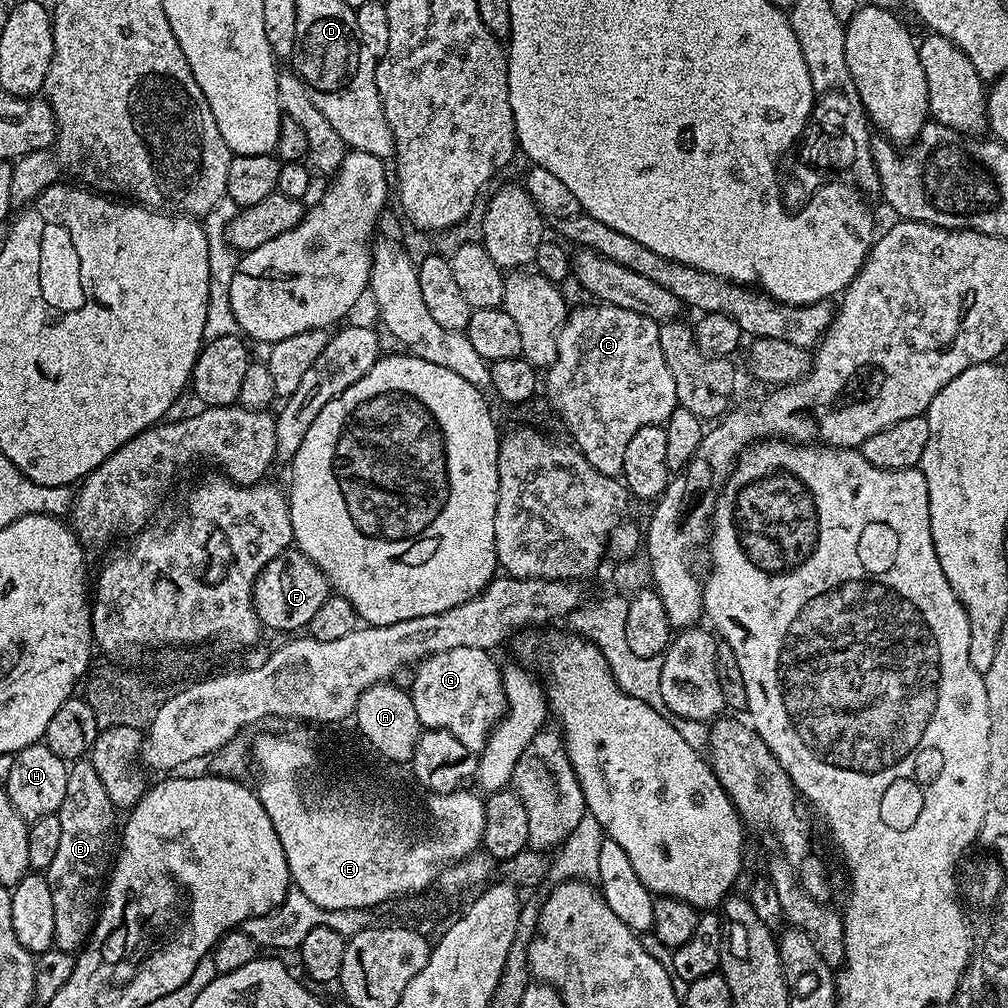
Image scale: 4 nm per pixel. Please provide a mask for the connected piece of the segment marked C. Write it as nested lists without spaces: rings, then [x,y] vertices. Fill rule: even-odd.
[[[588,302],[581,308],[573,307],[568,313],[568,319],[564,321],[562,330],[558,336],[558,354],[555,362],[546,370],[548,376],[548,400],[552,403],[554,411],[560,415],[560,420],[564,423],[564,428],[569,432],[571,443],[598,470],[607,476],[619,477],[624,471],[626,462],[626,445],[629,444],[630,438],[642,430],[642,426],[665,425],[670,418],[670,414],[678,406],[676,403],[676,391],[674,390],[674,378],[670,375],[670,366],[666,366],[666,358],[662,355],[662,346],[660,345],[660,324],[650,319],[649,316],[634,314],[634,310],[622,310],[622,306],[610,306],[600,302]]]

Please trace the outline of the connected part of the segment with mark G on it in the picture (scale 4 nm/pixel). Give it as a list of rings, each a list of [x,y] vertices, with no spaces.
[[[458,646],[454,650],[446,650],[442,654],[434,654],[415,665],[416,677],[412,680],[410,695],[414,702],[414,711],[418,713],[418,722],[425,729],[441,728],[446,734],[454,734],[466,750],[480,753],[484,749],[484,741],[492,727],[504,717],[504,678],[501,665],[496,665],[495,655],[486,650],[478,650],[474,646]]]

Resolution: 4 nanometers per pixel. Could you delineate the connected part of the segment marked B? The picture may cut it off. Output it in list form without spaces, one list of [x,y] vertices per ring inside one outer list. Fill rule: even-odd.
[[[81,758],[69,767],[66,798],[58,813],[62,822],[58,854],[54,862],[50,862],[46,873],[50,895],[54,898],[54,945],[62,951],[79,953],[92,937],[96,920],[100,917],[106,881],[112,870],[114,853],[118,848],[118,820],[116,824],[116,808],[112,805],[112,796],[113,793],[102,782],[102,778],[98,778],[98,770],[94,770],[91,759]]]

